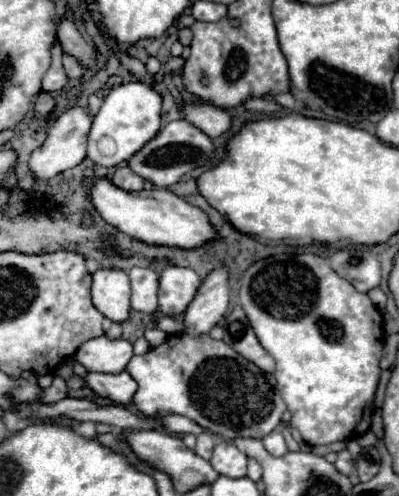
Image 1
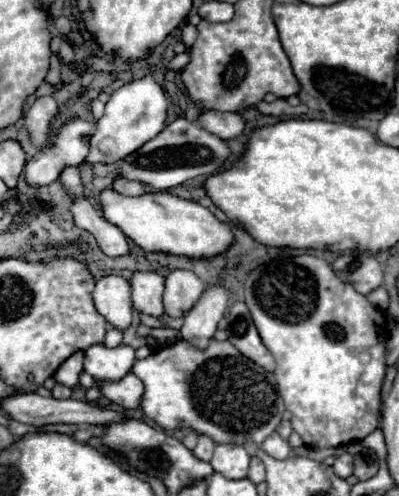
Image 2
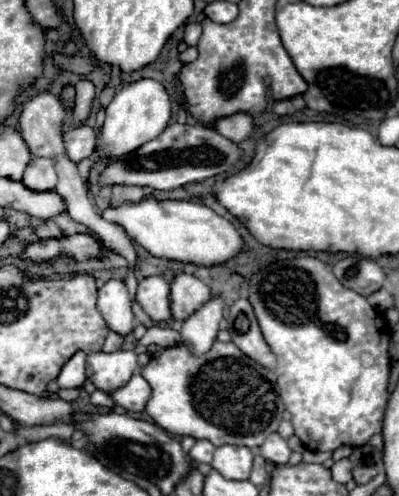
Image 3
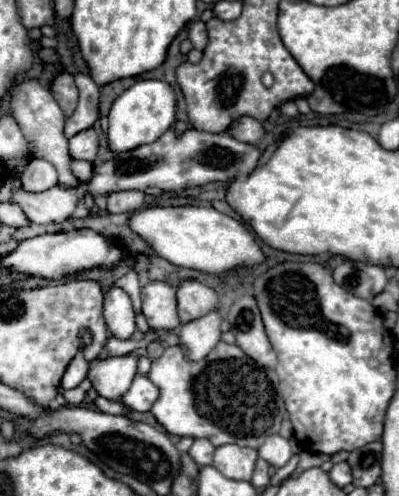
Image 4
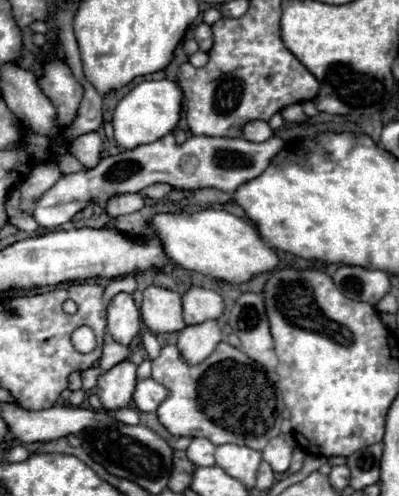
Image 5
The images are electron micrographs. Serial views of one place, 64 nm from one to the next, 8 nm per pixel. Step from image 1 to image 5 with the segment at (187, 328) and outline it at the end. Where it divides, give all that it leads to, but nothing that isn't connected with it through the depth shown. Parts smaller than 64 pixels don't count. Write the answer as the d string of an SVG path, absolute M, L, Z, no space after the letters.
M208 320L204 324L186 326L180 332L176 346L178 346L184 362L190 366L196 366L214 352L214 348L218 346L220 340L222 340L220 324L214 320Z

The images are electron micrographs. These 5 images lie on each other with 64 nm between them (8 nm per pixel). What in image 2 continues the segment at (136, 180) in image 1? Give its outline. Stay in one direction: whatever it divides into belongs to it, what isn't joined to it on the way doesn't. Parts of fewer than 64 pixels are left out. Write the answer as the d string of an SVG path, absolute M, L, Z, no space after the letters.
M118 176L114 180L114 190L122 196L140 196L144 192L144 186L142 184L136 184L132 180L124 180L122 176Z

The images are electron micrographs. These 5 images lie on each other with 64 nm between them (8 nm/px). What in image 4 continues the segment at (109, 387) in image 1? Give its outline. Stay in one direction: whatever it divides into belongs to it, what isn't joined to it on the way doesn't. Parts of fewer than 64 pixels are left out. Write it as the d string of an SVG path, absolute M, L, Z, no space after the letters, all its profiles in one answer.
M136 374L134 382L132 382L132 388L124 394L122 402L130 408L130 410L136 410L136 412L148 412L152 408L152 404L158 400L160 396L160 390L152 384L152 380L148 380L146 376L140 376Z

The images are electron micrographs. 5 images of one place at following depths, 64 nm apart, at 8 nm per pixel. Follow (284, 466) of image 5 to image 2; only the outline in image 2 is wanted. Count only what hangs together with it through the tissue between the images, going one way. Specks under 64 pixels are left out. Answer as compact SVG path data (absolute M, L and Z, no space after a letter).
M274 432L272 436L268 436L268 440L264 440L264 444L260 444L260 448L262 448L268 456L272 456L272 458L276 458L276 460L286 460L286 458L290 456L290 452L292 452L290 444L288 444L286 440L282 440L278 432Z

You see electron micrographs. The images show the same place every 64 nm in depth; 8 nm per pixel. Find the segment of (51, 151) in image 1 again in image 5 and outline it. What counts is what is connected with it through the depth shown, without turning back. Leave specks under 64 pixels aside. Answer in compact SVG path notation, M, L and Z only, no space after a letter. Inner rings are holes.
M90 132L84 136L74 138L72 142L84 142L84 152L75 152L75 157L84 165L84 168L92 169L102 158L102 138L98 132ZM42 164L40 168L34 168L32 176L28 176L28 180L24 180L20 186L20 208L26 214L32 214L38 198L46 190L50 190L56 180L58 180L56 164Z

